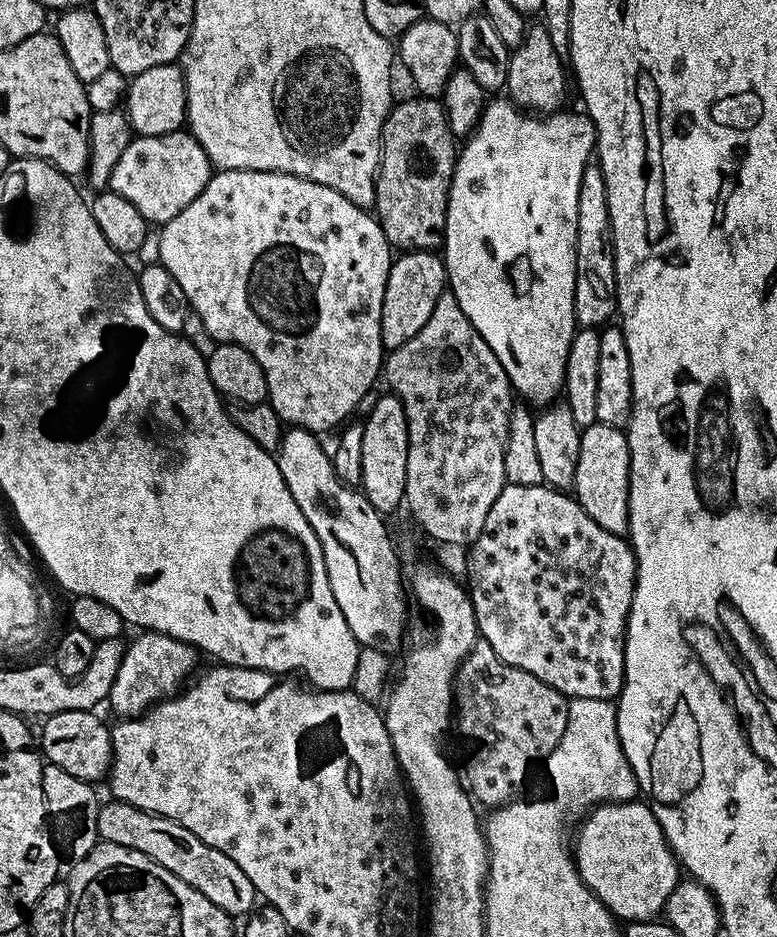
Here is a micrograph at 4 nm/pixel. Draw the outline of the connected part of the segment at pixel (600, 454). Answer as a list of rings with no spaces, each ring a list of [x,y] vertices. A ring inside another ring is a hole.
[[[594,423],[580,433],[578,466],[574,470],[571,491],[582,510],[610,534],[627,537],[628,487],[630,486],[630,450],[625,429]]]

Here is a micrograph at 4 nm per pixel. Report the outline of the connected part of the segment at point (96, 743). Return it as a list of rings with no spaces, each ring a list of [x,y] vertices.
[[[66,710],[47,717],[43,721],[44,729],[38,732],[38,748],[43,759],[79,780],[103,781],[112,767],[112,733],[109,725],[104,725],[96,715],[95,711]]]

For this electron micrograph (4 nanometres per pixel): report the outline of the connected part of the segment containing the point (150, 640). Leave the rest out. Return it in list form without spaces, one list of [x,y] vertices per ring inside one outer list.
[[[144,630],[136,635],[140,636],[127,641],[122,666],[118,666],[114,686],[110,686],[107,698],[107,703],[112,704],[120,718],[135,718],[152,705],[177,695],[185,683],[183,680],[196,668],[198,652],[192,645],[151,630]]]

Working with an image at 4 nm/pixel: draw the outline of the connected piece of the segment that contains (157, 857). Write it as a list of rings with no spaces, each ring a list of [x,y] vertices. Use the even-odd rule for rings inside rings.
[[[112,798],[109,801],[109,804],[101,803],[98,810],[98,837],[103,843],[126,846],[130,850],[138,850],[138,854],[146,854],[146,858],[158,862],[158,866],[170,870],[174,878],[182,878],[186,886],[194,886],[198,894],[206,894],[214,906],[233,918],[247,917],[257,907],[258,893],[250,878],[246,878],[241,868],[230,862],[222,850],[206,846],[202,838],[190,834],[190,830],[177,820],[157,816],[154,812],[143,812],[125,800]]]

